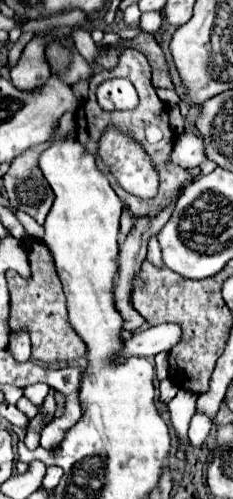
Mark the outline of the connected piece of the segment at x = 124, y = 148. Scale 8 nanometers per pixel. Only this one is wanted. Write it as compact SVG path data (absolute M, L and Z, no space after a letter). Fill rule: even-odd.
M108 129L100 139L100 157L128 193L142 199L158 193L158 173L150 157L146 157L144 149L134 145L128 135Z

